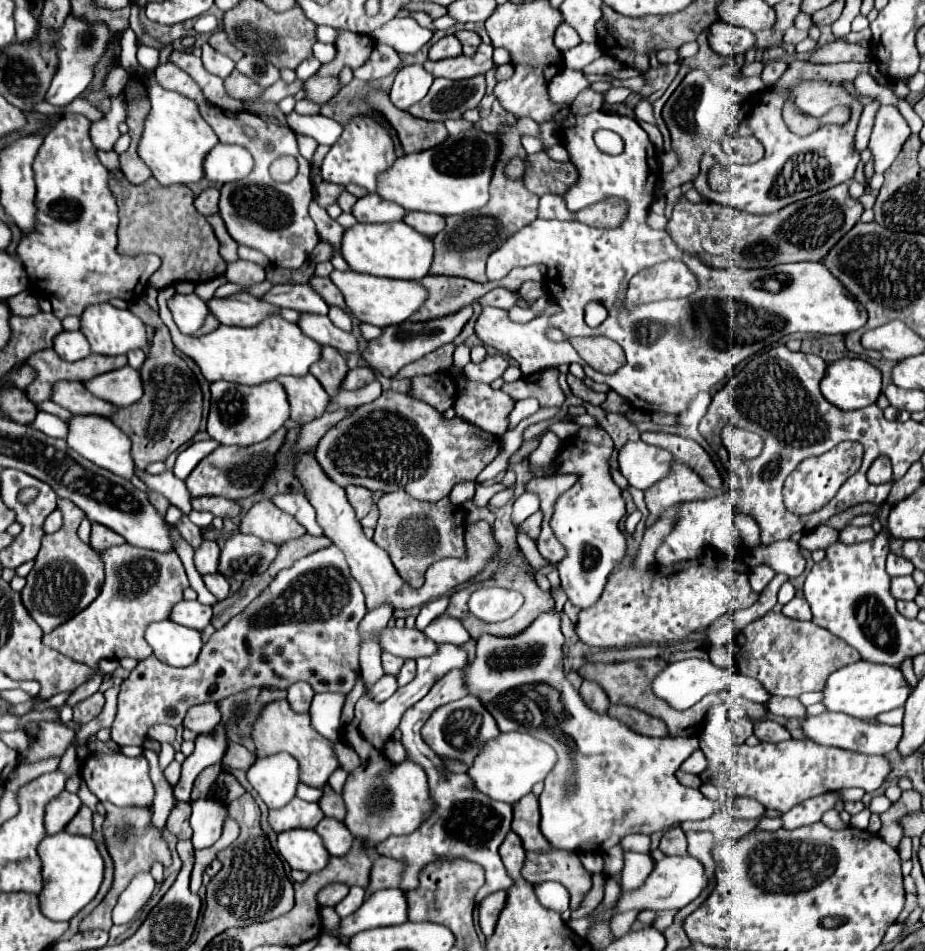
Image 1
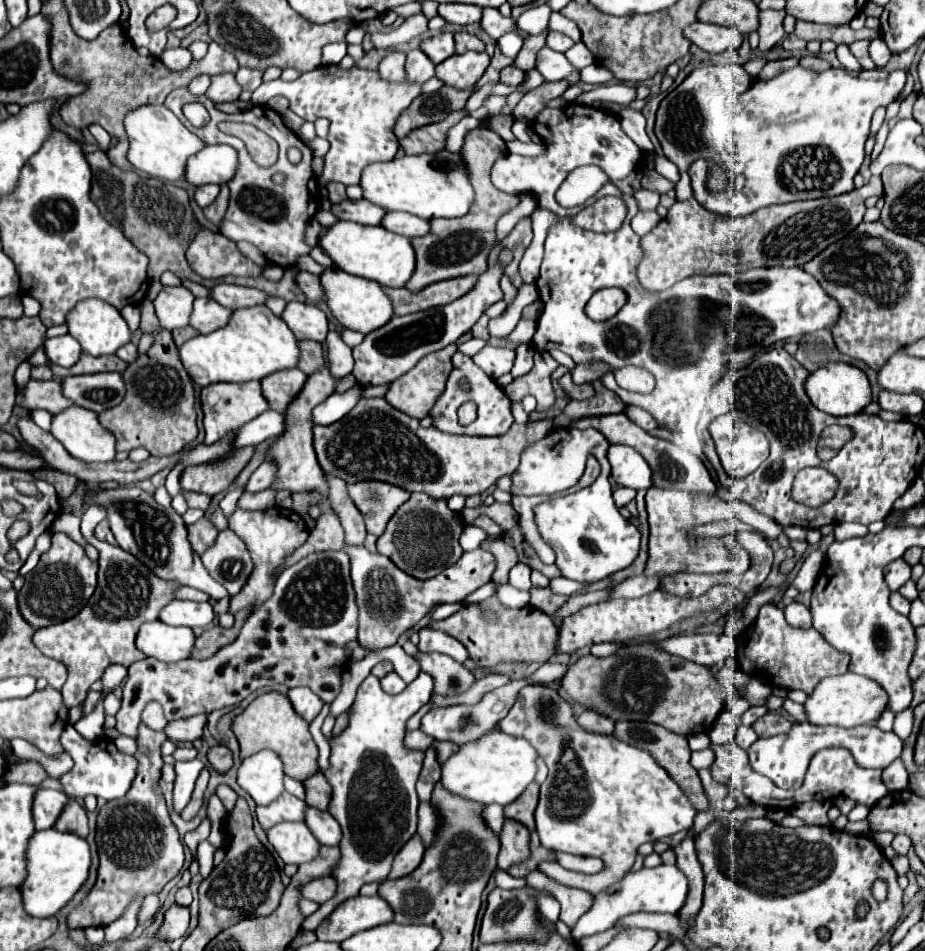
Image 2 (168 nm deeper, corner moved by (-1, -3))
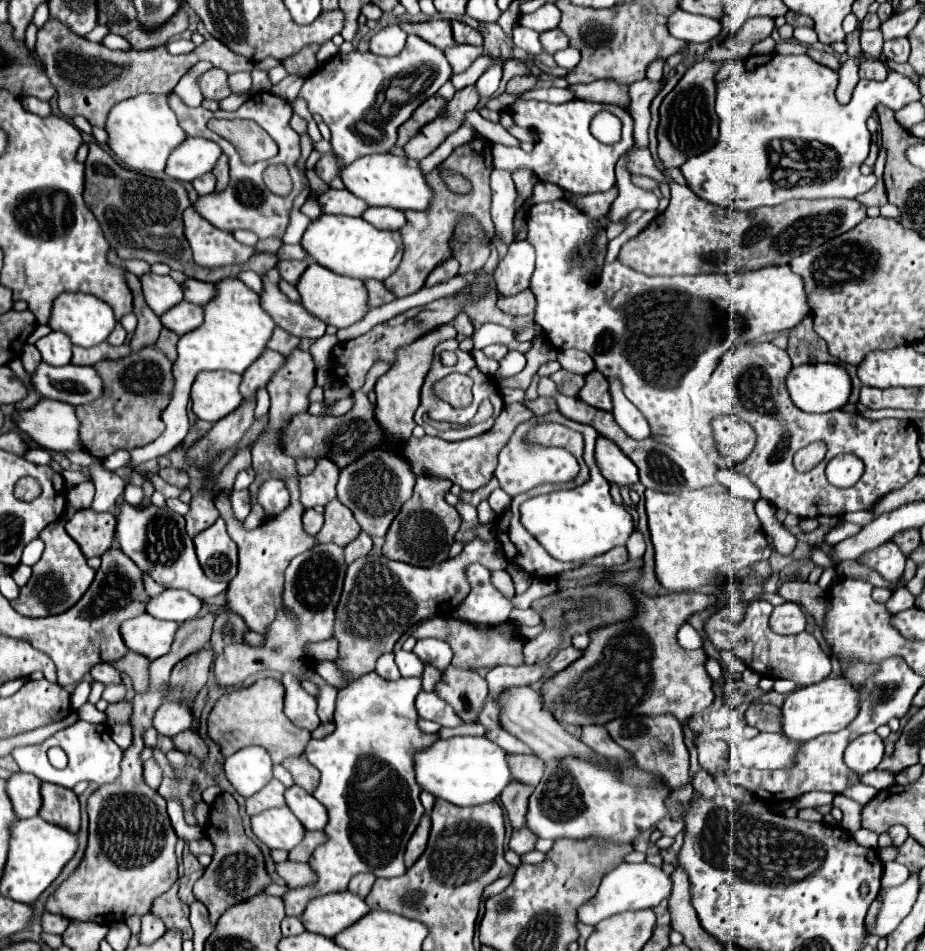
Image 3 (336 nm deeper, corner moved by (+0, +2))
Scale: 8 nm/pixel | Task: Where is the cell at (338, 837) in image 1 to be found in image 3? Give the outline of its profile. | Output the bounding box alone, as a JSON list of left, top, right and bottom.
[285,786,329,830]

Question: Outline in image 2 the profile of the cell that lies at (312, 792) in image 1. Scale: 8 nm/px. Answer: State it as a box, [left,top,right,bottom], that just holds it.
[284,777,304,799]

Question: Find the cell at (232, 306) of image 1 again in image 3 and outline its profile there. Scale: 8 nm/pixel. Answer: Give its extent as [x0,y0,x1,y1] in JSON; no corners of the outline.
[161,300,205,336]

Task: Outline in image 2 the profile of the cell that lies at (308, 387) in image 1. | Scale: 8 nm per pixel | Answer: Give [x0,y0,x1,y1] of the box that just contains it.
[260,369,308,413]

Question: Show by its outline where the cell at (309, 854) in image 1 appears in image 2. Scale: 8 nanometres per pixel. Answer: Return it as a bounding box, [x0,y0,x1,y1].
[266,821,320,865]

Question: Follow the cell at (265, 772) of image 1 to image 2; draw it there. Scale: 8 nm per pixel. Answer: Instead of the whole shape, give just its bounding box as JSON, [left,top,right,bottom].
[236,751,284,805]

